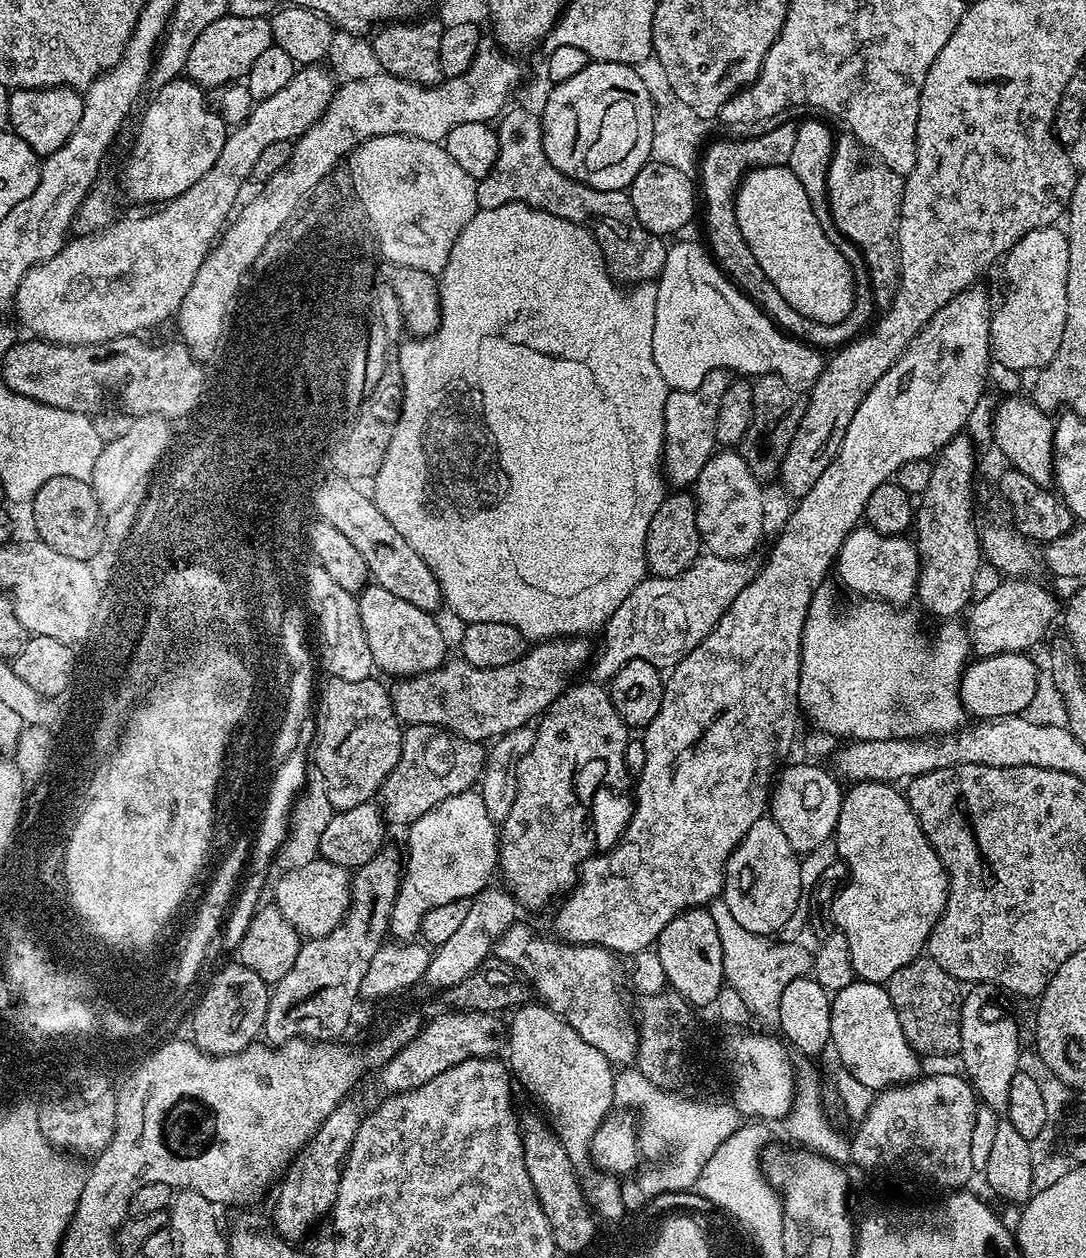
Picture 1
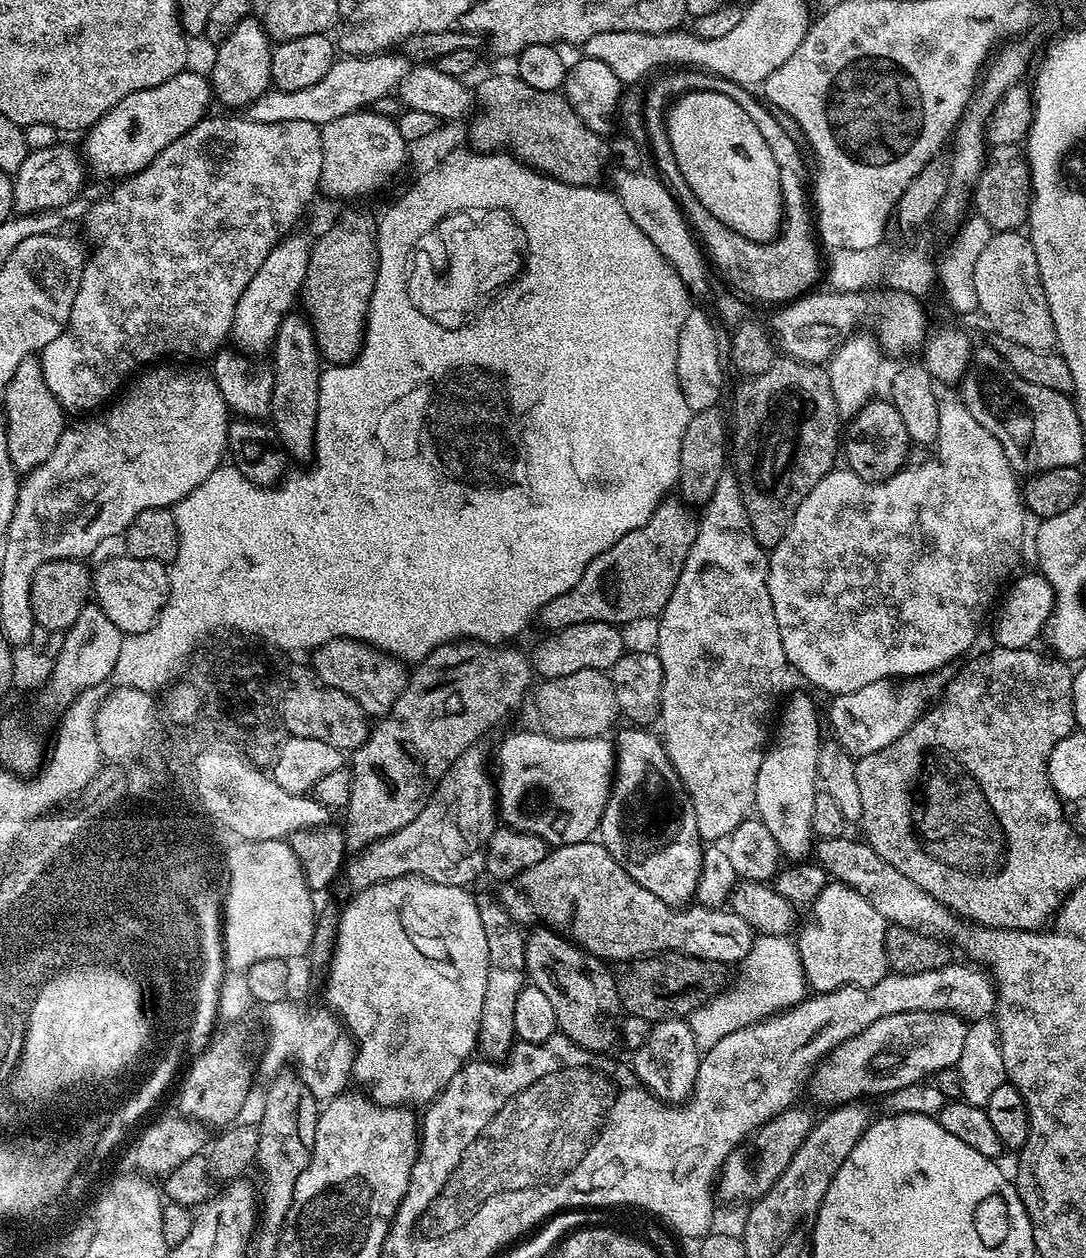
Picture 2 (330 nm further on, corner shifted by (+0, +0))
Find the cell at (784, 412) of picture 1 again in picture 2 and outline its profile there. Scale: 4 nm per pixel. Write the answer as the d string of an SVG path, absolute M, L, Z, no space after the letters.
M777 358L770 370L739 381L732 396L730 412L730 456L734 461L742 502L748 511L754 538L765 550L775 548L786 534L794 518L794 510L802 506L802 498L818 486L823 476L833 471L832 463L838 460L836 439L842 436L842 419L835 406L827 367L807 364L791 358Z

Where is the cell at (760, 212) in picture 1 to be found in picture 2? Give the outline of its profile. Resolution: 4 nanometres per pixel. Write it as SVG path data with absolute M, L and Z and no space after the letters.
M685 92L672 101L667 118L668 137L678 170L682 170L682 178L686 178L686 186L690 186L698 202L702 202L702 206L706 206L706 210L710 210L718 222L740 236L772 236L772 232L776 232L776 220L780 220L780 205L786 201L786 197L780 193L778 162L774 162L770 146L766 146L762 130L758 130L740 103L734 98L726 98L726 94L721 92Z

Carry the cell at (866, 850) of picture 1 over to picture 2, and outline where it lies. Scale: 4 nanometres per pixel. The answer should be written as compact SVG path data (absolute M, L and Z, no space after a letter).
M828 882L815 901L810 904L812 921L799 929L800 937L795 937L794 943L800 951L800 961L804 967L804 979L808 981L813 993L833 992L843 988L845 984L858 986L874 986L883 976L889 975L888 955L884 945L886 921L874 906L862 894L858 894L850 886L839 882Z

